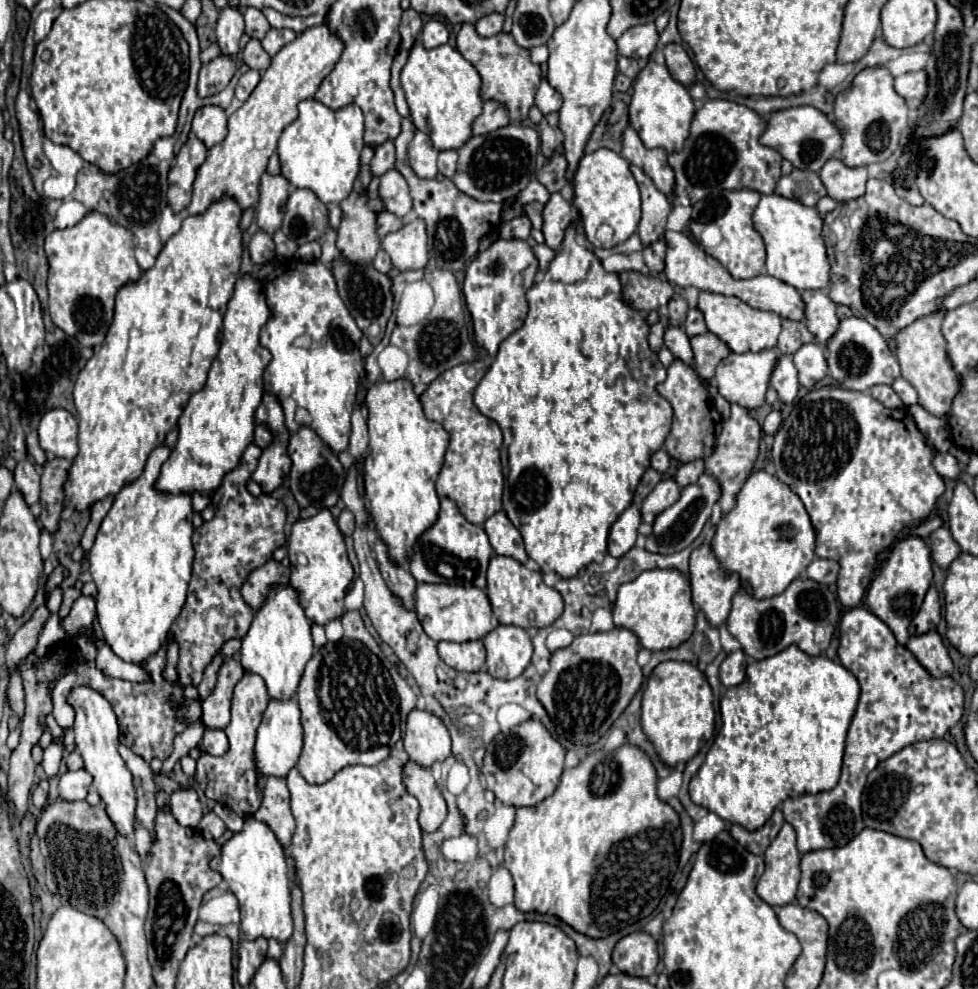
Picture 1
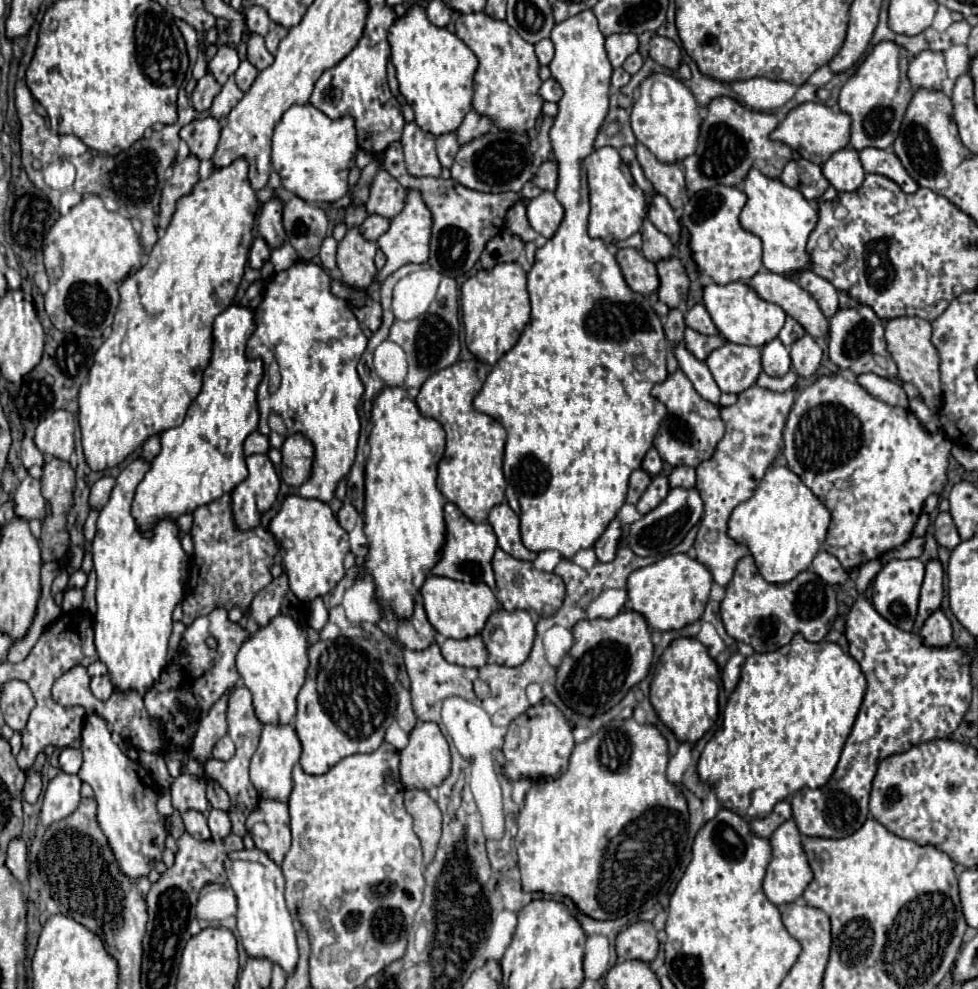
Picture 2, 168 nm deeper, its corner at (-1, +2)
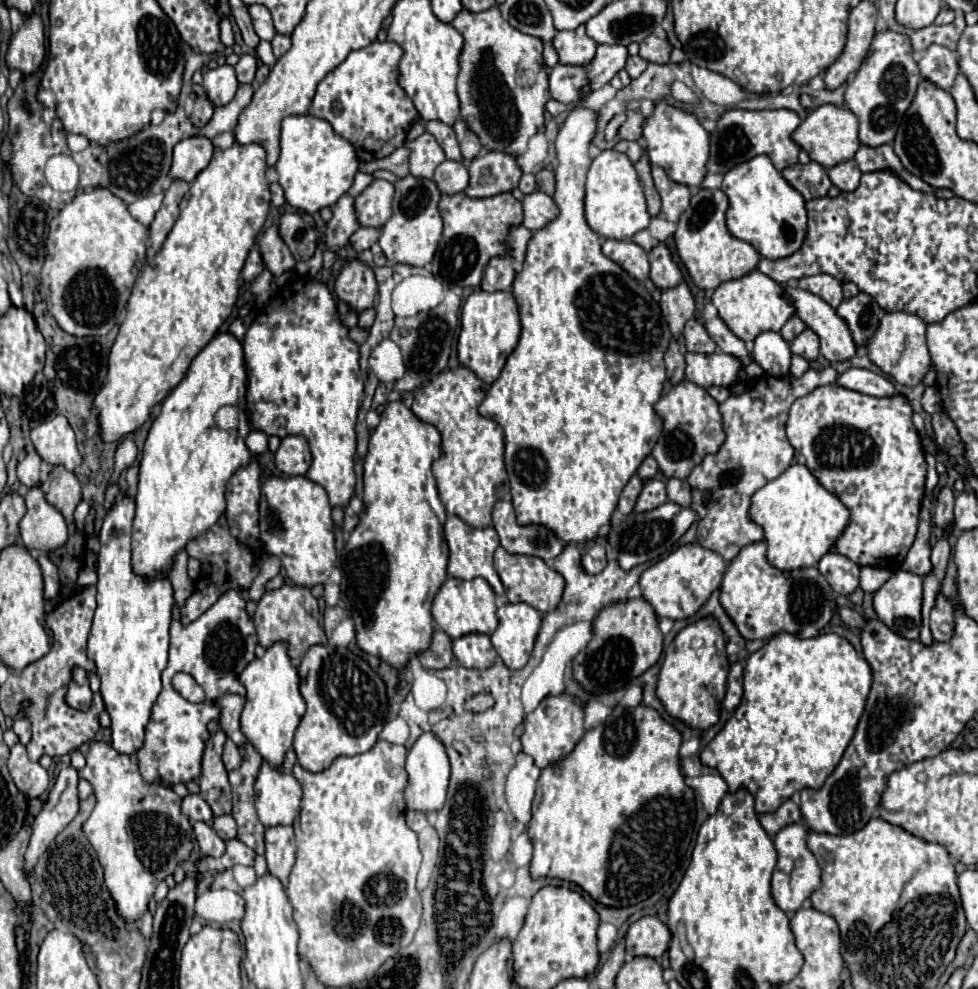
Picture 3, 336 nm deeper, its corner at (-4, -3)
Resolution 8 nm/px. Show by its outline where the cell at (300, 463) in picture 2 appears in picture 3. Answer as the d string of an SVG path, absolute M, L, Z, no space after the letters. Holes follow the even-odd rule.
M286 436L282 438L276 454L276 468L286 476L304 476L312 464L312 454L306 438L302 436Z

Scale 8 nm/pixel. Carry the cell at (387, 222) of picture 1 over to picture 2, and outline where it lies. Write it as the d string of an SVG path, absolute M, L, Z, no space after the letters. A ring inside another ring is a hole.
M369 215L361 223L361 233L369 241L377 241L381 237L381 233L385 233L387 229L389 229L389 219L385 219L381 215Z

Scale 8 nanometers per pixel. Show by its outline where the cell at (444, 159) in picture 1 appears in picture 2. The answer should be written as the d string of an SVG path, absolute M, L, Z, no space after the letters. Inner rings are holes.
M449 133L449 135L441 135L437 137L437 155L439 155L439 163L443 167L451 167L453 165L453 159L459 151L459 143L457 143L457 137L455 133Z

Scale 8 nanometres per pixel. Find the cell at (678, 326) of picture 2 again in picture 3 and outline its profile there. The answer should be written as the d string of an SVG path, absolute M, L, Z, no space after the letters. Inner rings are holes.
M676 340L670 342L670 348L664 356L664 362L666 362L666 378L672 386L680 384L684 380L684 368L686 368L686 362L684 362L684 354L680 352L680 344Z

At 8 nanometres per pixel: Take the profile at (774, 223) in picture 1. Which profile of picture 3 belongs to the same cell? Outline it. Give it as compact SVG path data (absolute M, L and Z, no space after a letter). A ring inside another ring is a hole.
M760 154L724 174L720 190L728 196L726 226L732 236L752 244L760 256L770 260L794 254L806 236L806 208L800 192L792 190L784 176L772 166L766 154Z

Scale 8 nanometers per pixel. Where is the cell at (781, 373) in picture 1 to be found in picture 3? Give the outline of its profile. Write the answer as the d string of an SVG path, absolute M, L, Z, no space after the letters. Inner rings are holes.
M764 332L754 340L752 358L770 376L786 376L790 372L790 344L784 342L780 332Z

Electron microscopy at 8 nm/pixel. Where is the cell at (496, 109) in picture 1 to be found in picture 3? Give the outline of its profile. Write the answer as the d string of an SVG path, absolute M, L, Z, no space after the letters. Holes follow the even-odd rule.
M456 120L452 128L454 128L454 132L456 132L456 138L458 138L460 150L462 150L462 158L464 158L466 162L470 162L472 158L476 158L476 154L482 154L480 140L478 140L476 134L466 126L464 120Z

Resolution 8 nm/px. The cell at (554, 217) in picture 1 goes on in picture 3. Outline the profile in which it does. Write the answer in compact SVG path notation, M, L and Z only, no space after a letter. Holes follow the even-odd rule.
M532 192L522 198L522 210L524 210L524 226L528 230L544 228L548 222L552 222L558 216L554 200L544 192Z

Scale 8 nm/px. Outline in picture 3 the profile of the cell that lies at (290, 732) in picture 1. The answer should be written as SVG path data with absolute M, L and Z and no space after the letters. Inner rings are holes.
M288 752L282 770L270 768L266 762L256 780L256 810L260 822L268 826L290 826L298 814L302 788L292 776L296 754Z

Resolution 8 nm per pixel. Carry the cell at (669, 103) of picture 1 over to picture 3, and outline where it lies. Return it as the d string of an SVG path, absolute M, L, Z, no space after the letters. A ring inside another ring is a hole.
M666 102L656 104L654 114L646 120L644 130L646 138L646 150L650 156L650 162L654 166L660 166L666 170L666 174L684 186L700 186L706 176L706 162L710 152L708 132L702 128L702 124L684 110L678 110Z

